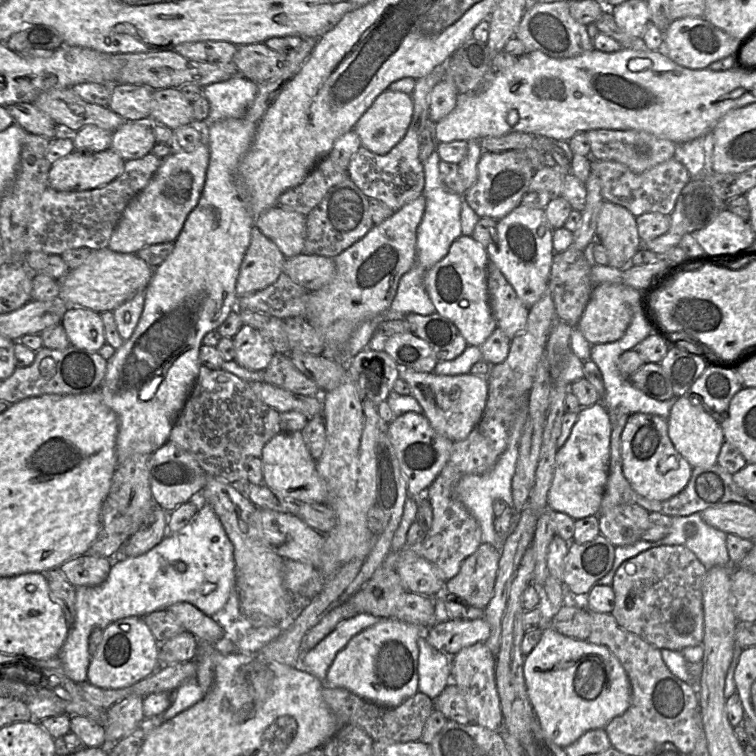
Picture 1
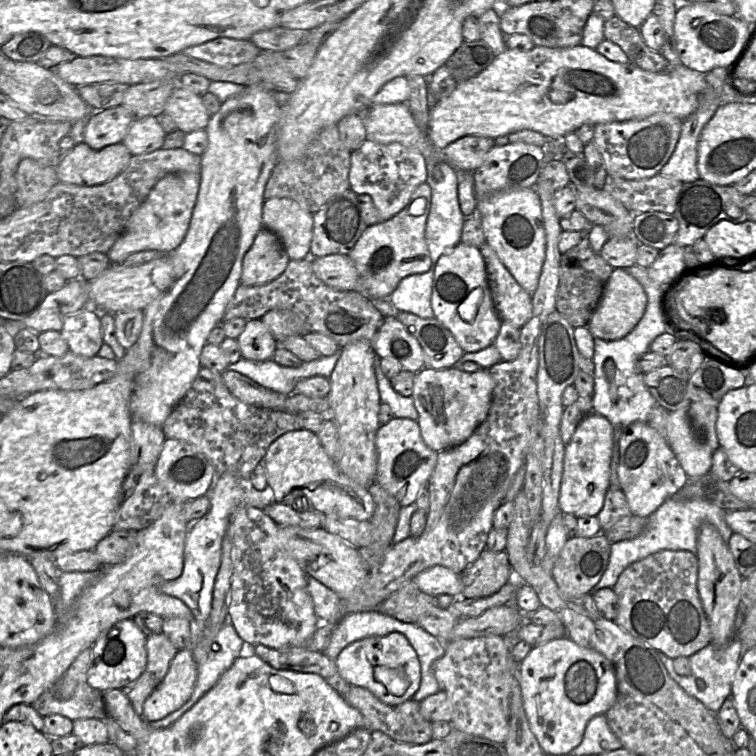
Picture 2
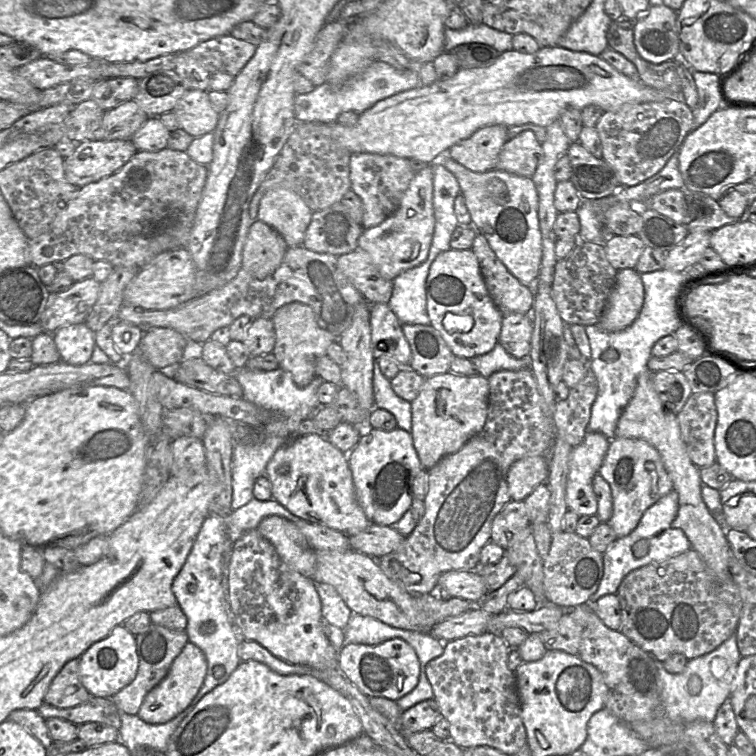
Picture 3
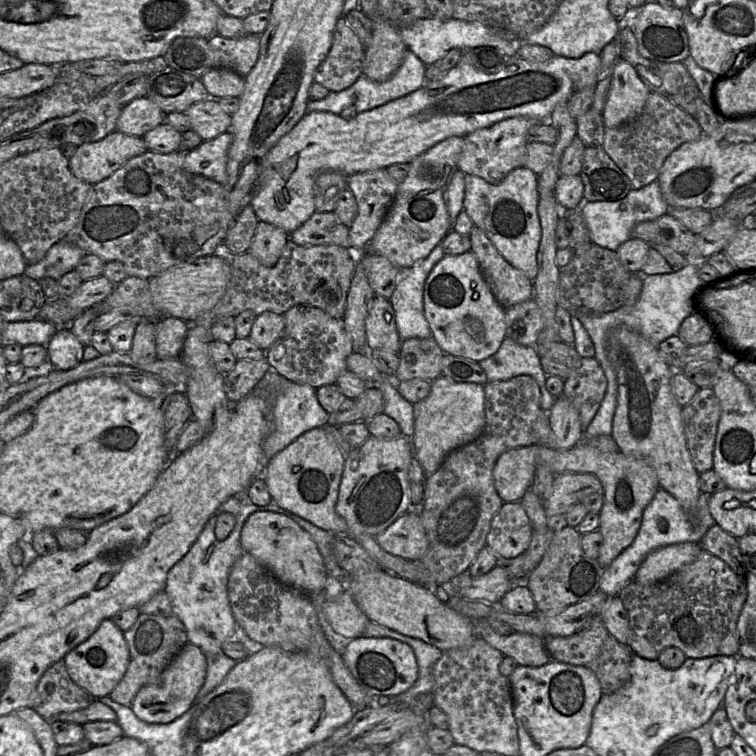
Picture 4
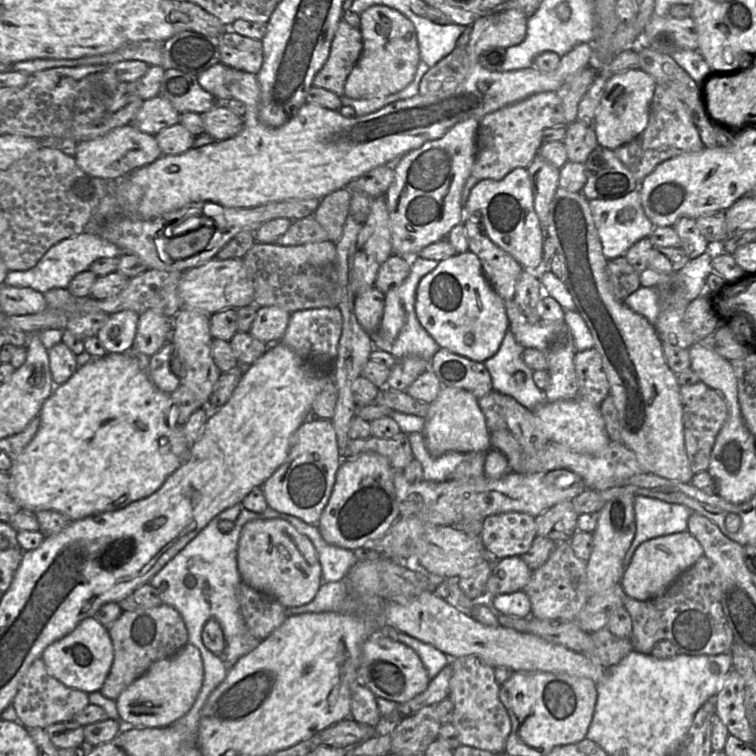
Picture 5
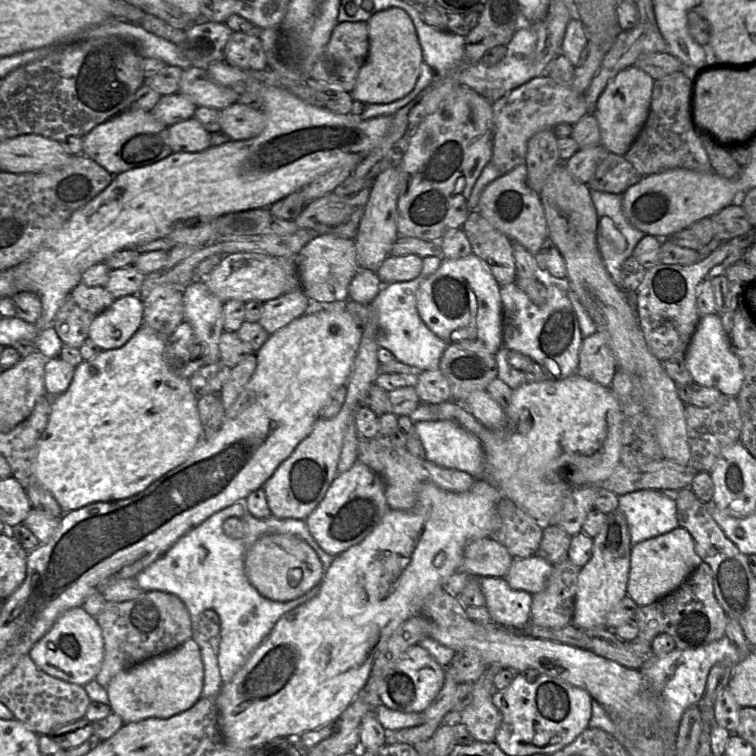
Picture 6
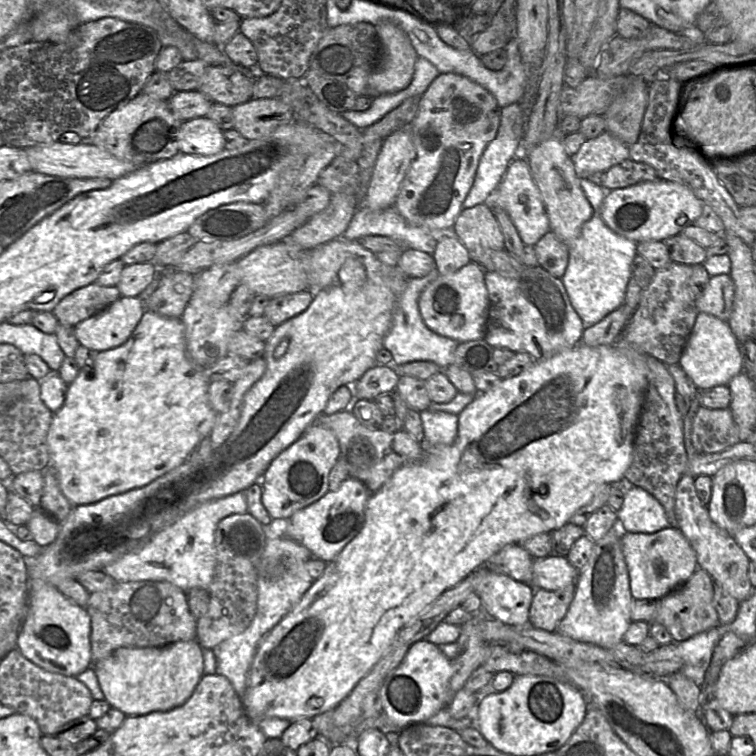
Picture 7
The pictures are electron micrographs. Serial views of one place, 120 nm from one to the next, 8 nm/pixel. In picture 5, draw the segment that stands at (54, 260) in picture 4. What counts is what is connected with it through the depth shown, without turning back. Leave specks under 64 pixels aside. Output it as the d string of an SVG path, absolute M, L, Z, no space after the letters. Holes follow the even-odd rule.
M82 233L55 244L33 268L25 271L9 271L4 284L12 287L28 287L44 294L54 288L67 288L70 281L77 274L89 270L95 260L119 257L122 254L127 253L117 245L98 236Z

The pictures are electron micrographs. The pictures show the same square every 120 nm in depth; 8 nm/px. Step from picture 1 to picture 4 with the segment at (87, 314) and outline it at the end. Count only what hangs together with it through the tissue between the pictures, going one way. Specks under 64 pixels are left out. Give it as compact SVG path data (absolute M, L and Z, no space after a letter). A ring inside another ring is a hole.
M60 327L46 348L48 360L57 370L69 370L83 361L84 346L68 327Z

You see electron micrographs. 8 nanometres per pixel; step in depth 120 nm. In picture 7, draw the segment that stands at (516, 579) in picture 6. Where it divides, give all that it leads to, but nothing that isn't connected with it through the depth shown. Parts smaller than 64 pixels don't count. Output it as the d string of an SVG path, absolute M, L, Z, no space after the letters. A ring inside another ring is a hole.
M550 555L534 559L531 585L534 589L558 591L570 585L577 587L578 576L579 571L566 557Z

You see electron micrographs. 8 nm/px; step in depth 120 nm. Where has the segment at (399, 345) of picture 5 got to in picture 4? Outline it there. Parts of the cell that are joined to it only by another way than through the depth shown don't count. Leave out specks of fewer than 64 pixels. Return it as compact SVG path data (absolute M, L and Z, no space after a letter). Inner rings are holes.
M438 244L424 259L399 269L397 286L389 301L395 312L401 343L408 338L432 336L424 314L424 285L429 273L444 255L441 244Z

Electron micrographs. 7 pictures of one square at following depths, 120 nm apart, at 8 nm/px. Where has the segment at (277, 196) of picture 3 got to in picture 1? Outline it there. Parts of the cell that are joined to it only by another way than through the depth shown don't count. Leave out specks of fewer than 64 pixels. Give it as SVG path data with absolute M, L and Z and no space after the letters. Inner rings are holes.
M277 204L255 218L255 227L277 245L286 259L303 253L306 216Z

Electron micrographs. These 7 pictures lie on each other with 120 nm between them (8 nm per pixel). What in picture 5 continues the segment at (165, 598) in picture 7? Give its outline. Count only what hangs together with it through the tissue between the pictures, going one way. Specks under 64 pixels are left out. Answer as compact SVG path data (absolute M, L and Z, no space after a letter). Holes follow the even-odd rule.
M167 604L123 611L107 631L113 645L114 659L100 692L104 697L114 701L154 662L173 656L188 643L187 628L180 613Z

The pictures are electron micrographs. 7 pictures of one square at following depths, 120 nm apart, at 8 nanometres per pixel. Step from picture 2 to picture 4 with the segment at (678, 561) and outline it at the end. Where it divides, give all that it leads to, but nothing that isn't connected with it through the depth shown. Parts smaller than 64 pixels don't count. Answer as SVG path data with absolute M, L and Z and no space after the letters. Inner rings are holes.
M704 549L696 560L668 578L650 585L632 580L618 596L628 613L627 646L633 654L657 660L665 648L677 647L689 658L740 656L737 621L747 599L746 583L723 560Z

